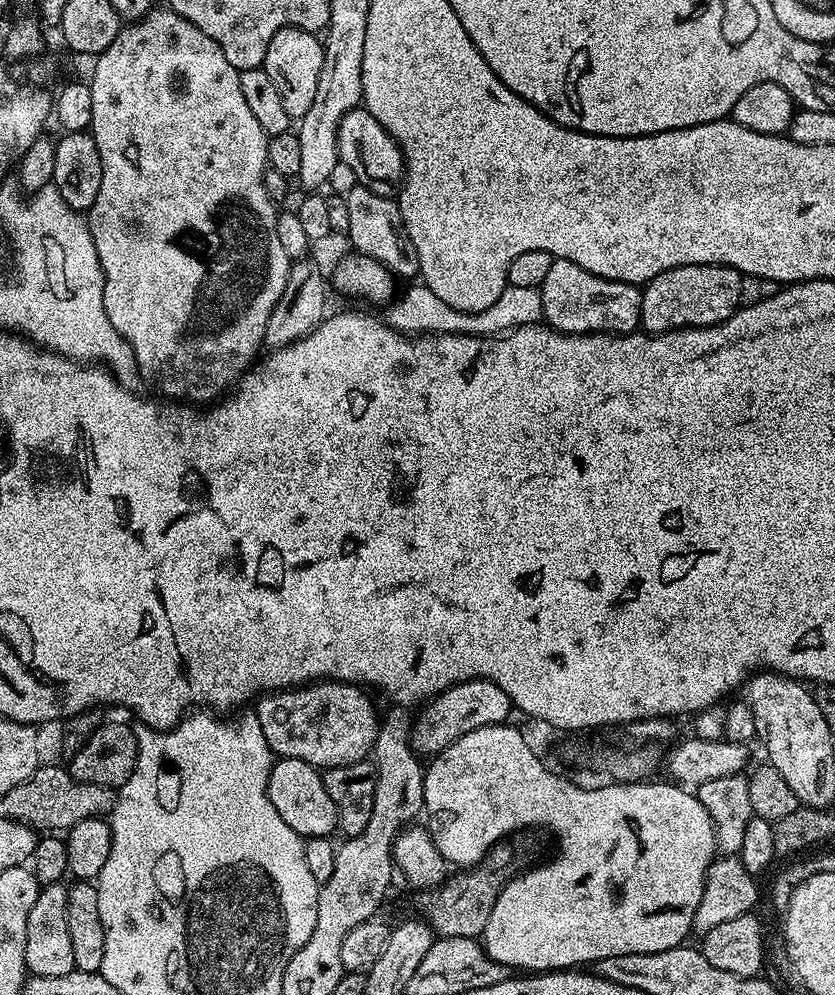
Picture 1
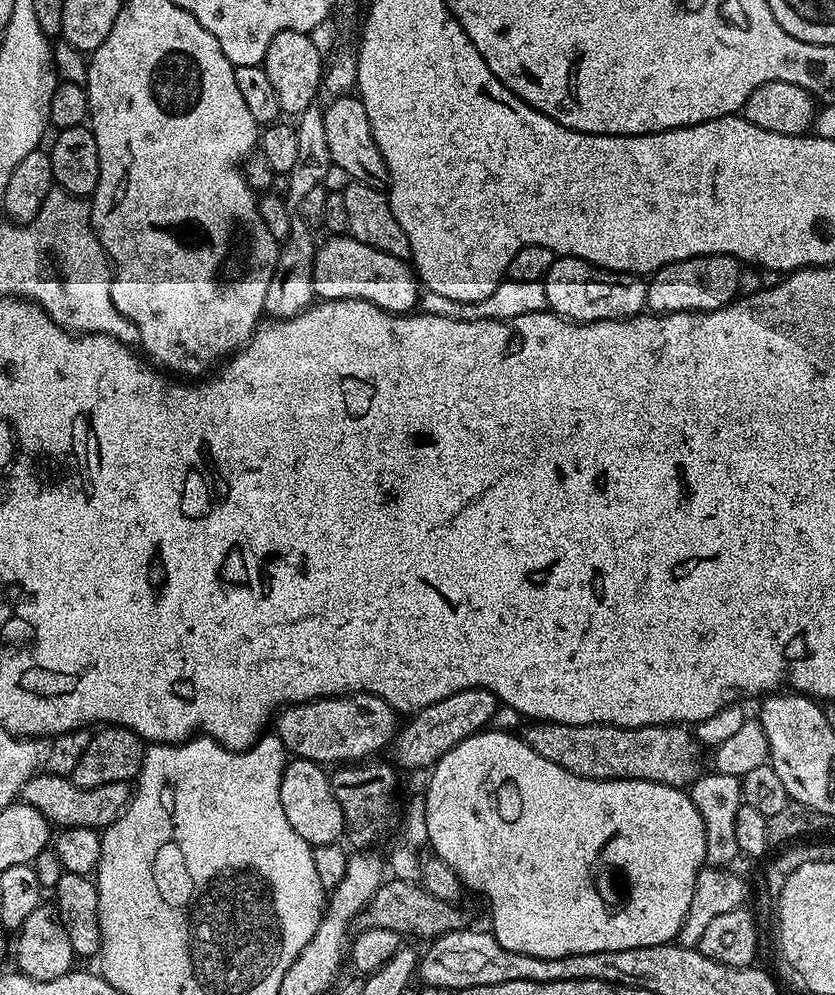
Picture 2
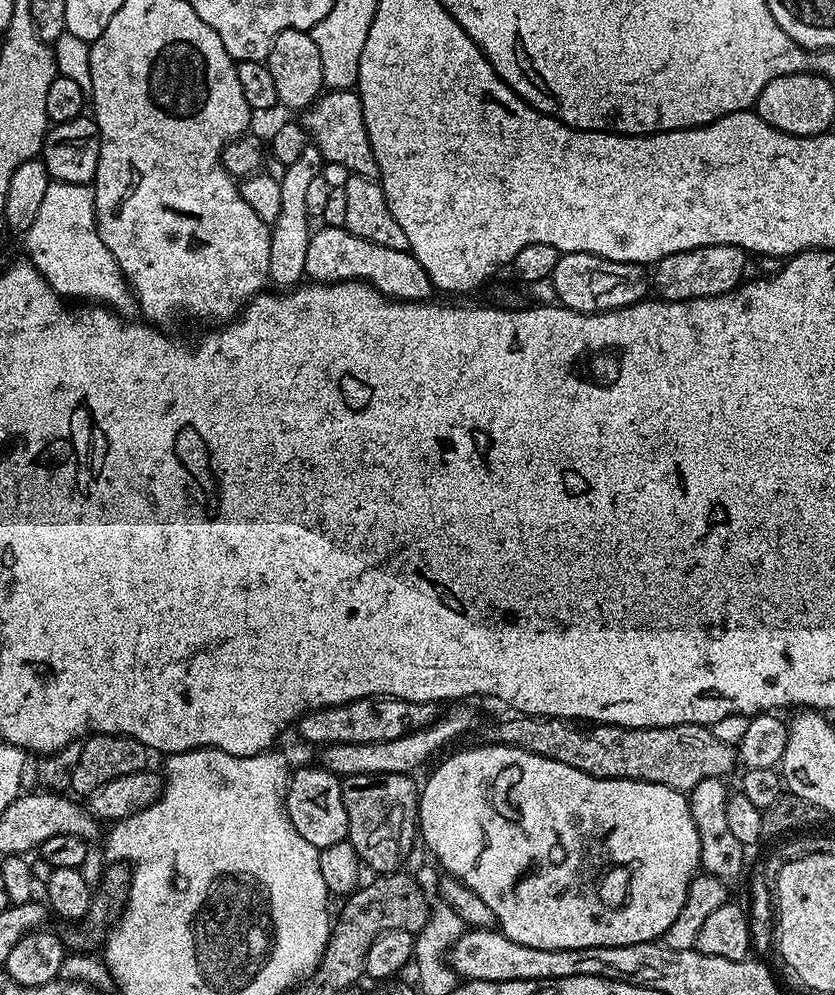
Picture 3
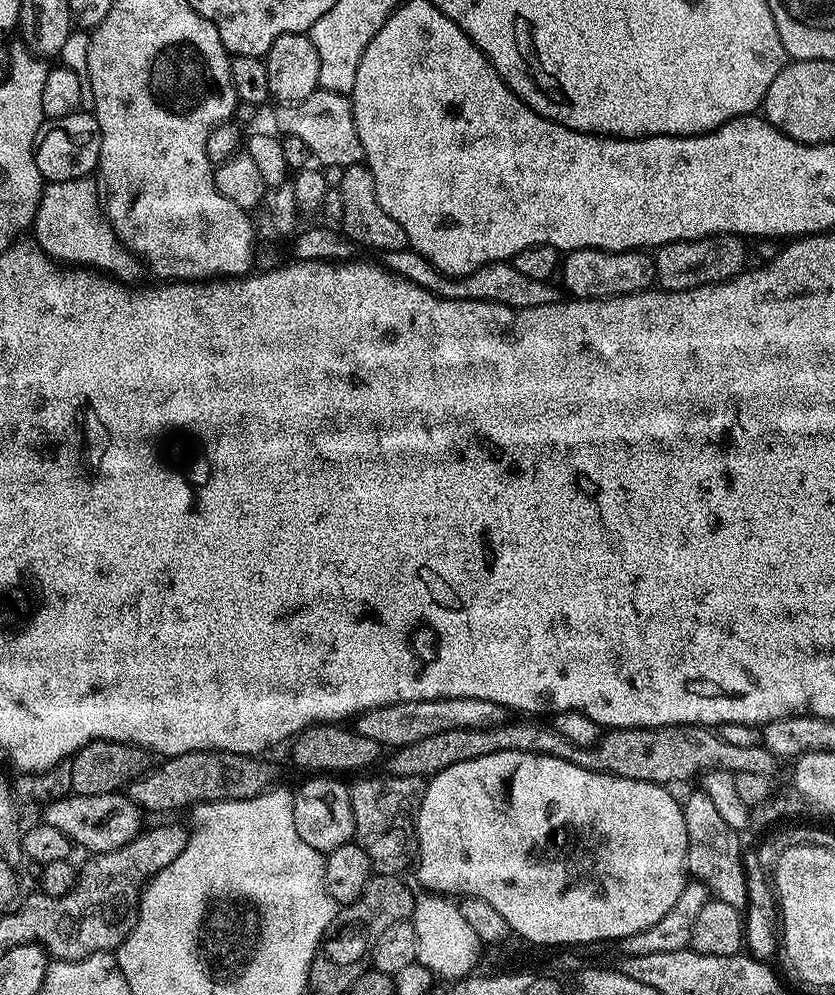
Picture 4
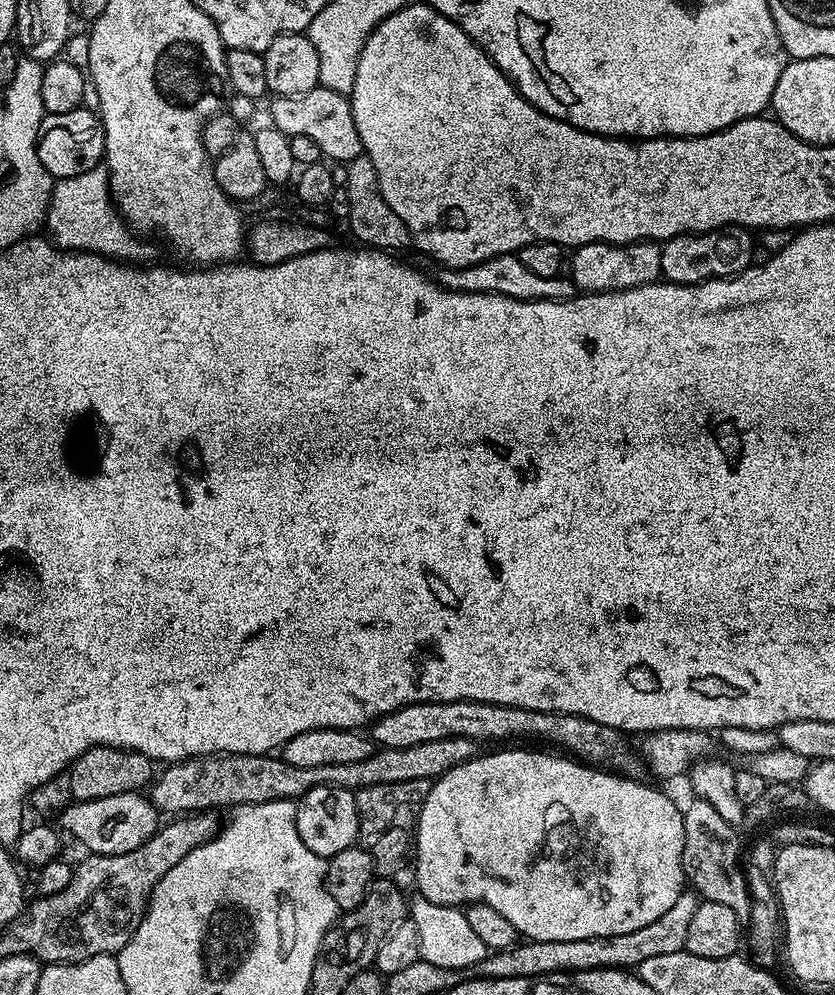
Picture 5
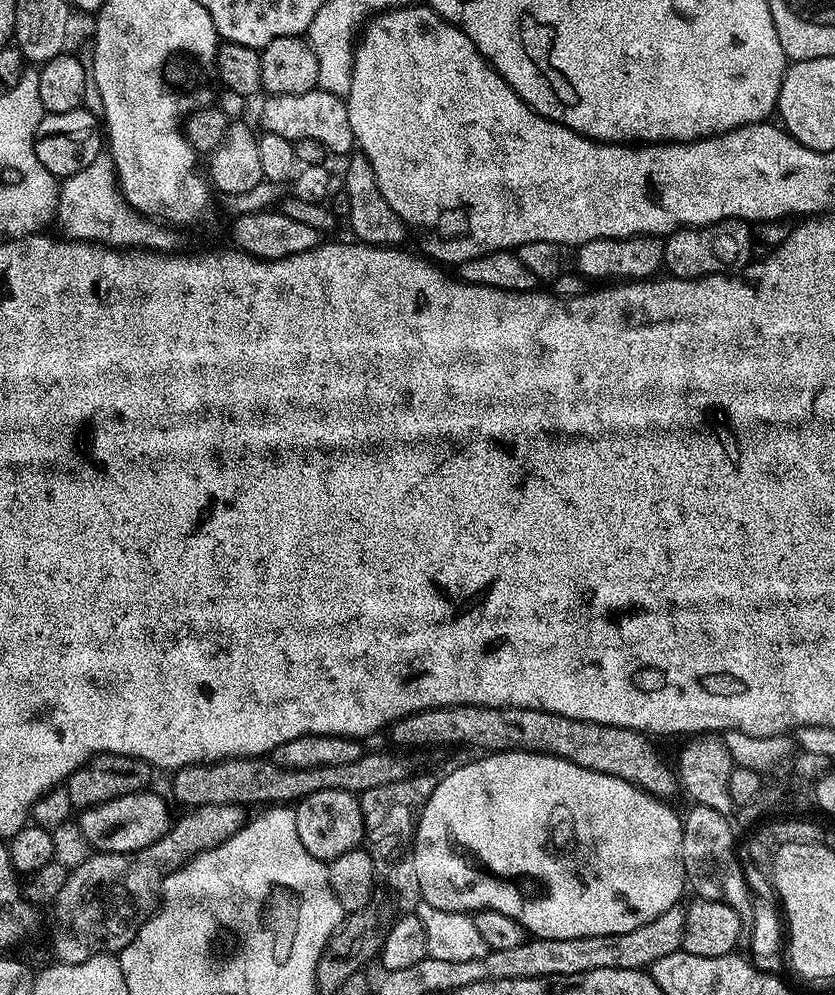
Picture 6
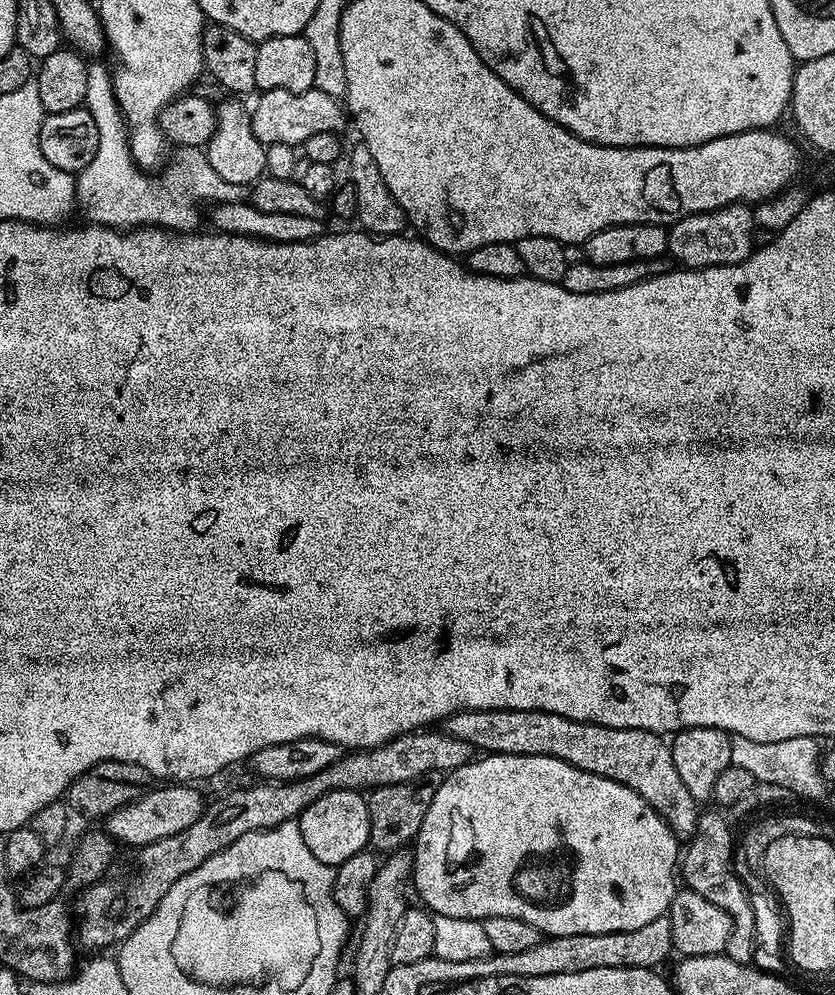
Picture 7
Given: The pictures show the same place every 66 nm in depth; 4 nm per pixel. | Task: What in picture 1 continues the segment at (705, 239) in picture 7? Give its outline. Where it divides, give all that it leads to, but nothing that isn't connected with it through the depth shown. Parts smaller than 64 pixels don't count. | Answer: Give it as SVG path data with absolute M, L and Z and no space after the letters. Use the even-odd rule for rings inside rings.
M691 264L666 270L643 285L640 297L640 322L648 334L677 330L706 330L715 324L724 324L737 315L741 307L740 291L746 283L738 270L725 264Z

